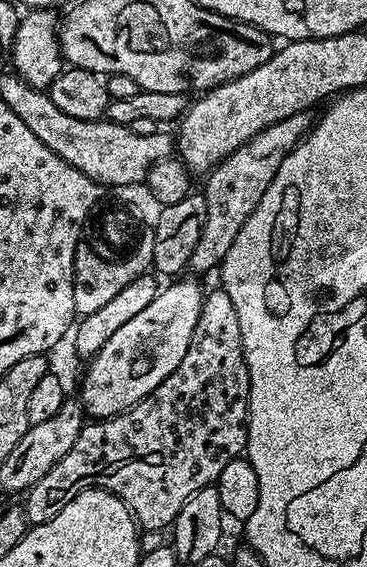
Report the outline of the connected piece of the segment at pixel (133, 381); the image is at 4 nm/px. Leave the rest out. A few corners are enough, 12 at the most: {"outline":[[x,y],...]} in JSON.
{"outline":[[159,288],[89,362],[87,418],[117,417],[172,375],[204,289]]}

